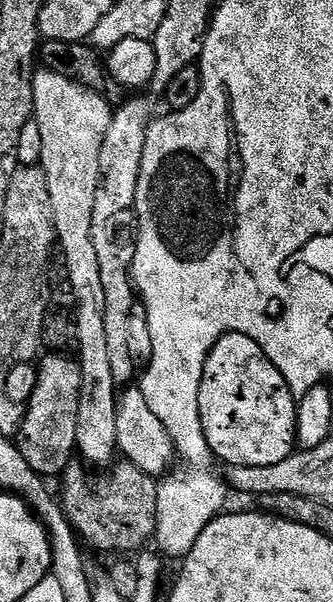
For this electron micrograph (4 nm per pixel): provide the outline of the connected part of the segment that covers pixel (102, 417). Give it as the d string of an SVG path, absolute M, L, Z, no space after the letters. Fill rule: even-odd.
M45 68L33 78L33 121L38 124L42 152L39 167L48 182L52 201L55 237L68 270L75 306L76 358L81 366L80 405L77 406L76 452L91 467L107 467L117 453L115 406L118 381L109 365L105 337L105 293L100 264L92 242L92 214L99 186L100 149L110 126L113 107L90 88L84 88L63 75Z

